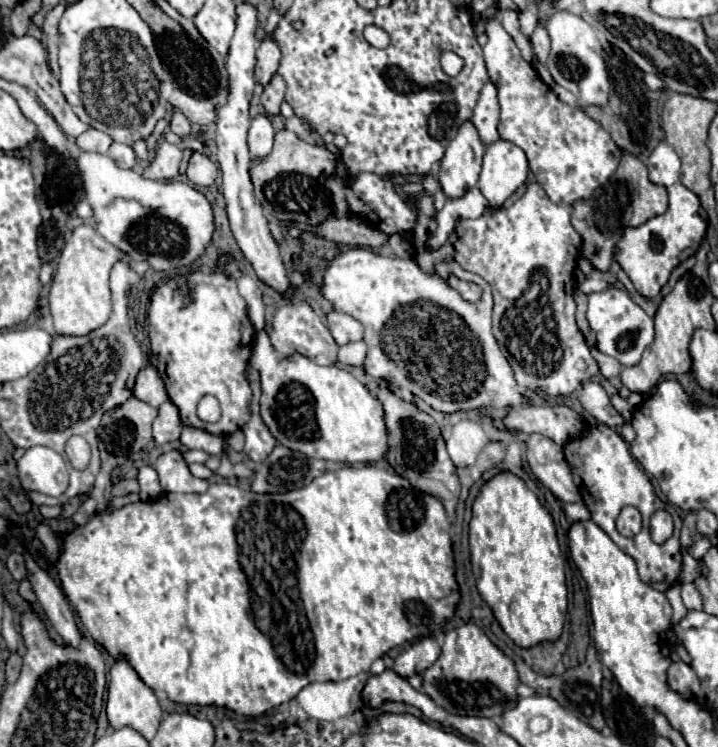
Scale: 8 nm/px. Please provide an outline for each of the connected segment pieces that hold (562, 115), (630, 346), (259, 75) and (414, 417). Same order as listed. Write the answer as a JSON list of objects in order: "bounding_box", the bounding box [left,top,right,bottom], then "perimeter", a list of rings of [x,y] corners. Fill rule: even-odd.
[{"bounding_box":[483,20,621,206],"perimeter":[[[487,20],[485,26],[487,44],[483,48],[489,80],[497,86],[501,116],[499,116],[499,136],[515,146],[519,146],[527,160],[529,170],[535,174],[537,182],[559,206],[571,206],[575,200],[587,200],[601,184],[609,180],[615,172],[621,150],[579,106],[569,106],[561,102],[555,92],[539,78],[529,62],[525,62],[499,20]]]},{"bounding_box":[587,284,653,366],"perimeter":[[[609,284],[609,288],[603,292],[589,294],[587,320],[595,332],[597,348],[607,356],[617,358],[623,366],[635,366],[641,360],[643,350],[653,342],[653,318],[647,316],[643,308],[629,298],[625,288],[615,284]]]},{"bounding_box":[255,38,281,84],"perimeter":[[[265,38],[261,42],[261,46],[257,48],[257,66],[255,66],[255,80],[259,84],[267,84],[271,80],[271,76],[277,72],[279,68],[279,58],[281,58],[281,50],[277,46],[277,42],[273,38]]]},{"bounding_box":[377,386,461,518],"perimeter":[[[381,386],[377,398],[383,404],[383,412],[385,412],[391,466],[397,470],[397,474],[407,478],[413,484],[413,488],[439,498],[451,518],[455,514],[461,486],[455,474],[455,466],[445,450],[445,440],[441,436],[437,422],[429,414],[421,412],[415,402],[405,402],[399,396],[395,396],[389,390],[389,386]]]}]

